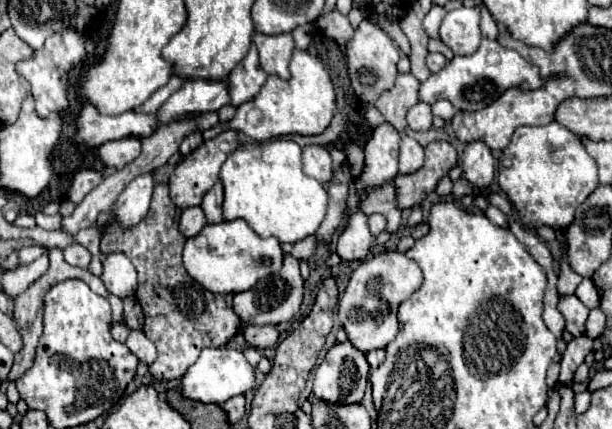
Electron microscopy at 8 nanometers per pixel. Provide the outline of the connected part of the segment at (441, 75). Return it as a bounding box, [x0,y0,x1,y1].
[419,37,543,111]

